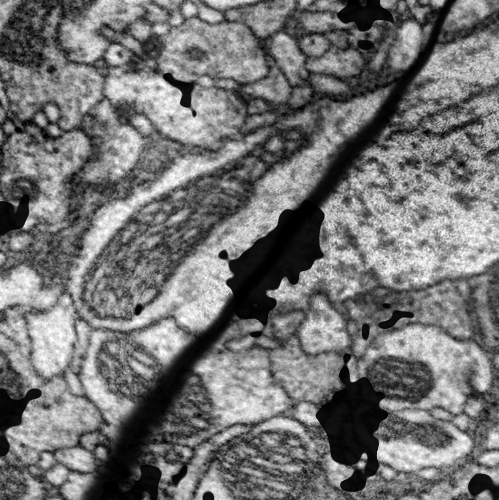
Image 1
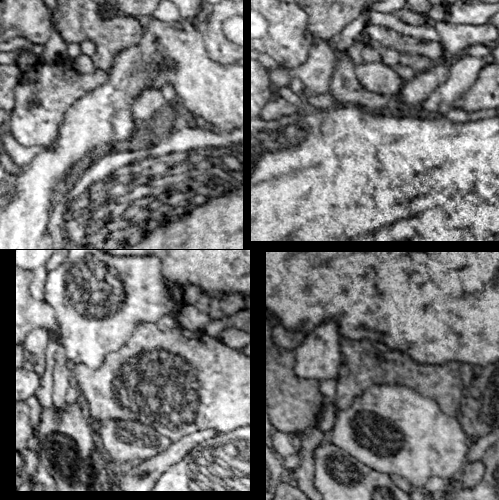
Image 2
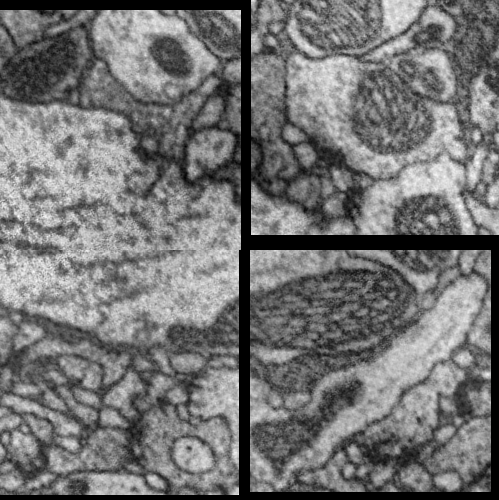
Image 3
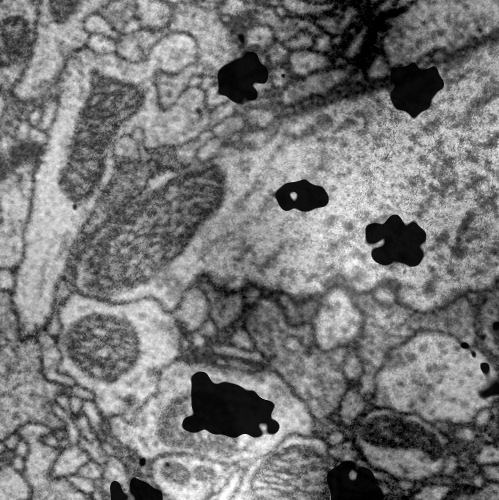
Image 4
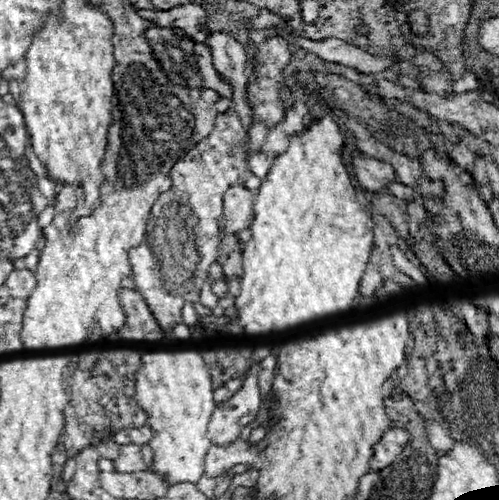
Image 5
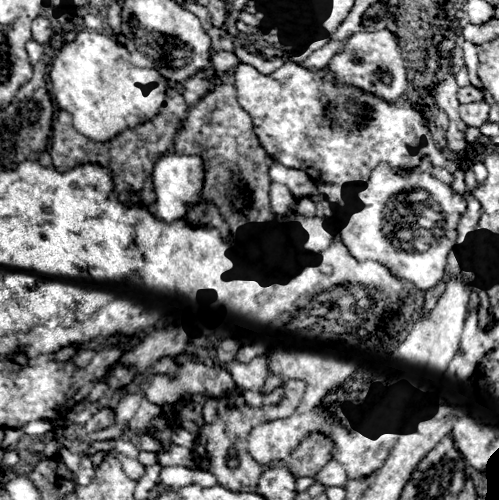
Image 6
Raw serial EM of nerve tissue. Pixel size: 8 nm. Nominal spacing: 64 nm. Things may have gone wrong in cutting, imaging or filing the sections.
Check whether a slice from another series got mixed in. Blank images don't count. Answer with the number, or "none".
5

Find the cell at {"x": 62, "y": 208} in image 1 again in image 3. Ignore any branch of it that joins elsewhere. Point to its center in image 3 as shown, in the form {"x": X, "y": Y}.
{"x": 411, "y": 423}

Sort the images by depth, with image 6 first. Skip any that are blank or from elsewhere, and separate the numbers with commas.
6, 4, 3, 2, 1

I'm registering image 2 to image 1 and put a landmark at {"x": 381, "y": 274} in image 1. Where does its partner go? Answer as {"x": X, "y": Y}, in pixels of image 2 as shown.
{"x": 392, "y": 330}

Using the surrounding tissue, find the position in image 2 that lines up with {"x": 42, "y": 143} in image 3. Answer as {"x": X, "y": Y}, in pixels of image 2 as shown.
{"x": 486, "y": 320}

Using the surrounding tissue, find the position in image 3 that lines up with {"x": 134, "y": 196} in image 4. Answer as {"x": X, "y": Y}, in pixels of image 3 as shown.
{"x": 310, "y": 349}

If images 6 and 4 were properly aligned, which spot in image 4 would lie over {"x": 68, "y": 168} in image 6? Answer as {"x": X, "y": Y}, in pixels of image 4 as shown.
{"x": 447, "y": 294}

